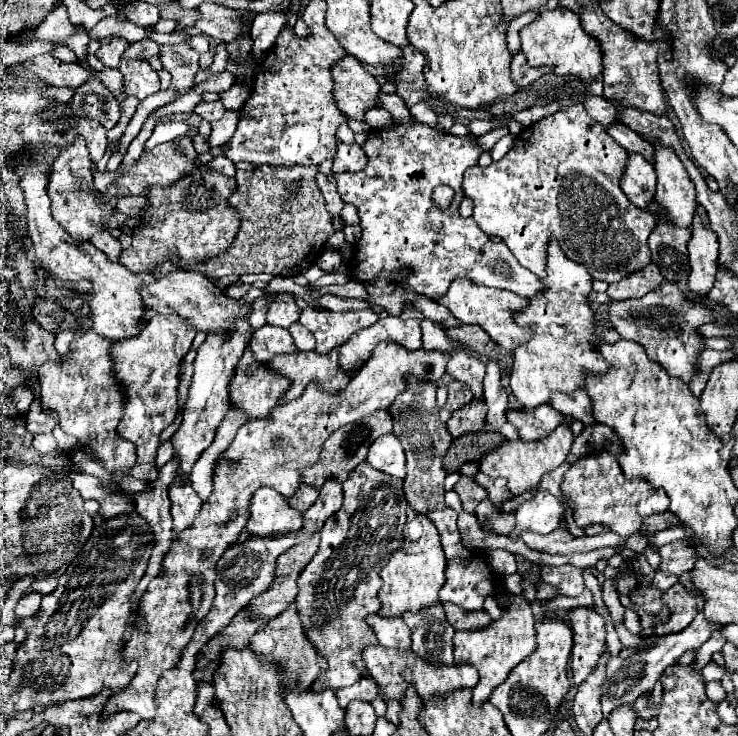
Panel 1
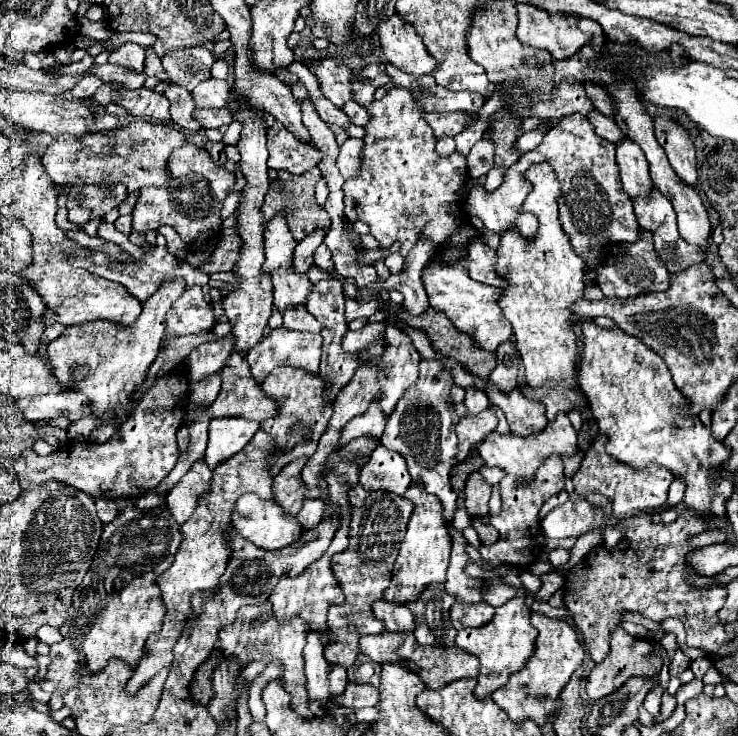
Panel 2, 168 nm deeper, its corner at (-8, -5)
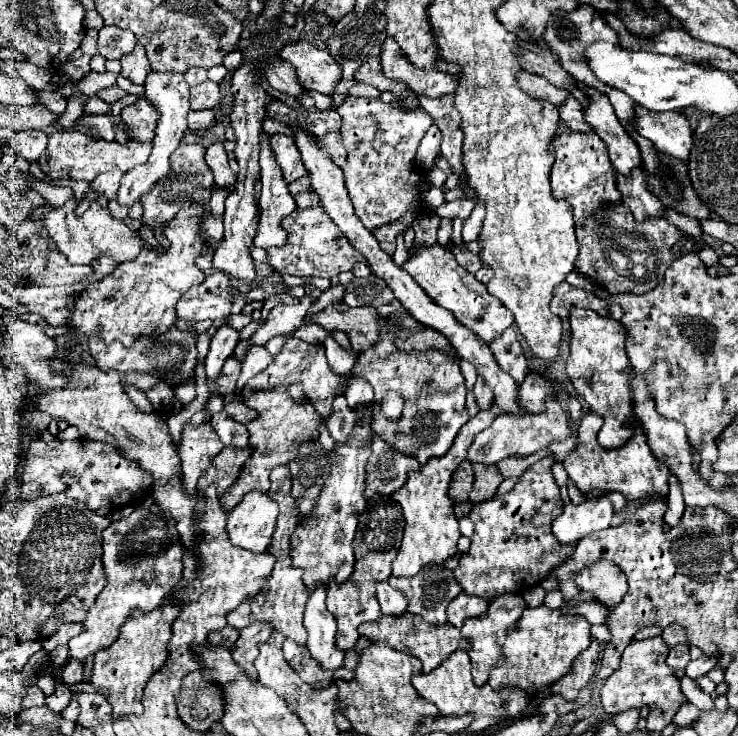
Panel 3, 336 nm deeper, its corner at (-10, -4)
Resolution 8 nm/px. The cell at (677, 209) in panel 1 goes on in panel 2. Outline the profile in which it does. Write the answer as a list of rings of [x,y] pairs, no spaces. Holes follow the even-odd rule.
[[[656,118],[654,128],[656,128],[656,138],[666,150],[670,166],[674,168],[678,178],[682,178],[682,182],[686,182],[688,186],[696,186],[698,182],[696,150],[688,132],[670,118]]]

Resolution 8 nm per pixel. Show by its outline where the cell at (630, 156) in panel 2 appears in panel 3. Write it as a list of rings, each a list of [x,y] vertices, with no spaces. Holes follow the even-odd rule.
[[[574,81],[574,85],[588,99],[588,103],[584,105],[584,121],[588,121],[588,125],[592,125],[592,131],[606,143],[610,161],[616,171],[622,175],[630,175],[630,171],[642,163],[636,141],[622,127],[604,93],[588,87],[582,81]]]

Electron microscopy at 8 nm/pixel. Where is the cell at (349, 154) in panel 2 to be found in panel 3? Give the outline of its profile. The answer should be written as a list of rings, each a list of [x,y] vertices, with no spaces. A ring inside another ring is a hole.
[[[326,133],[326,135],[318,137],[318,145],[328,153],[328,157],[332,157],[332,161],[338,167],[346,163],[346,153],[344,153],[344,147],[340,143],[340,133]]]

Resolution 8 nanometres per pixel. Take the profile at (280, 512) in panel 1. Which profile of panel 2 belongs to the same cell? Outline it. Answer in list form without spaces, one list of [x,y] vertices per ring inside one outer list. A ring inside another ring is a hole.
[[[244,494],[238,500],[232,512],[232,522],[246,540],[254,542],[264,550],[278,550],[278,548],[290,546],[302,536],[302,526],[296,520],[296,516],[282,510],[282,506],[278,506],[278,502],[274,500],[262,500],[258,494]]]

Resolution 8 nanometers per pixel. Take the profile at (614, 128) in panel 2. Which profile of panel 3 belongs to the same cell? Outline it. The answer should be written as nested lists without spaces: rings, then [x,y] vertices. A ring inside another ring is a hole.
[[[568,97],[564,101],[564,105],[558,107],[558,111],[560,111],[560,119],[566,123],[568,129],[580,131],[580,133],[592,131],[590,125],[584,121],[584,109],[582,109],[582,105],[574,97]]]

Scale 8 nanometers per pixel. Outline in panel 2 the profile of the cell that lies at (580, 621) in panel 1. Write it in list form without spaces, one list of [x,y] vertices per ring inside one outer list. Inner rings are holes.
[[[618,626],[618,630],[614,630],[614,634],[610,636],[610,654],[606,656],[604,662],[596,664],[586,678],[586,694],[592,700],[600,700],[612,694],[614,690],[618,690],[626,682],[628,676],[654,676],[656,678],[660,668],[662,668],[662,660],[654,656],[652,644],[644,638],[634,638],[626,634],[622,626]],[[646,654],[652,654],[652,658],[646,658]]]

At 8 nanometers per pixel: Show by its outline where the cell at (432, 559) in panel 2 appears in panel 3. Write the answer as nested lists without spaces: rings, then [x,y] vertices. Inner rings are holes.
[[[492,409],[480,411],[476,417],[472,417],[456,435],[450,451],[442,457],[432,457],[428,459],[428,463],[424,467],[420,467],[418,471],[408,473],[408,481],[404,483],[404,487],[396,493],[392,493],[394,501],[400,503],[404,519],[406,519],[406,529],[404,529],[404,539],[402,539],[402,547],[392,563],[392,575],[396,577],[414,577],[422,565],[434,561],[438,565],[446,563],[450,557],[454,557],[458,553],[456,549],[456,541],[460,539],[460,529],[458,529],[458,519],[454,515],[454,505],[448,497],[448,485],[452,479],[452,473],[456,471],[456,467],[466,459],[468,447],[472,445],[476,433],[480,433],[482,429],[486,429],[488,425],[492,425],[496,413]]]

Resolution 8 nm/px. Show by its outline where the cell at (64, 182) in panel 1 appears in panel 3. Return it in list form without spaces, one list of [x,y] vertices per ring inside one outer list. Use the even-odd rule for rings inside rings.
[[[110,171],[110,173],[106,173],[106,175],[96,177],[96,179],[90,183],[90,187],[96,189],[98,193],[102,193],[102,195],[108,197],[108,199],[116,199],[116,197],[118,197],[118,187],[120,187],[122,175],[124,175],[122,171]]]

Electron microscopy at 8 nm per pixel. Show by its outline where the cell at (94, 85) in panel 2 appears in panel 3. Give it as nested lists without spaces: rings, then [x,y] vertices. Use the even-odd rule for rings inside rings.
[[[114,85],[114,87],[110,87],[110,89],[104,89],[104,91],[100,91],[100,93],[98,93],[98,97],[100,97],[102,101],[106,101],[106,103],[114,103],[114,101],[122,99],[124,95],[128,95],[128,91],[120,89],[118,85]]]

